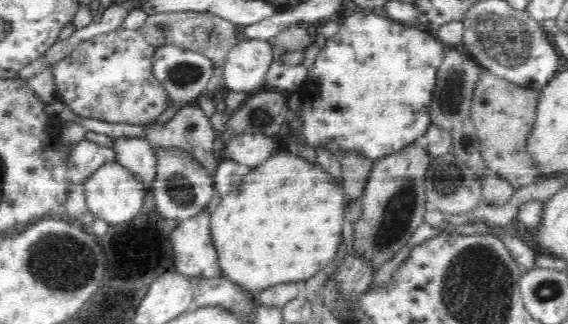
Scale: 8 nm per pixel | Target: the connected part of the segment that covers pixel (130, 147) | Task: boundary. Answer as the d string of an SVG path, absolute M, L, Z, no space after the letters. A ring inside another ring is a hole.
M136 136L113 138L112 150L116 153L116 162L143 182L146 191L152 188L156 178L158 161L156 147L146 139Z

